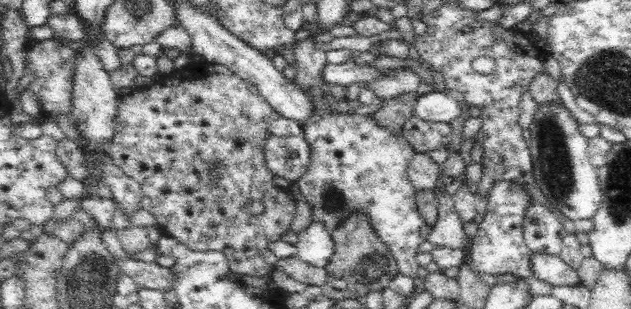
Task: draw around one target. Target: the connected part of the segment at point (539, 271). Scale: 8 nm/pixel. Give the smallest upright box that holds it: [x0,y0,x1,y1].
[530,253,582,287]

